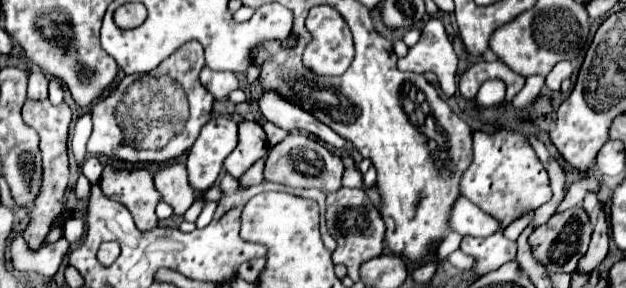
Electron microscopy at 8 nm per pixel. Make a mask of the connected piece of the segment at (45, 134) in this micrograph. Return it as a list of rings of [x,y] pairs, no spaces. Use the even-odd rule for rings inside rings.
[[[26,101],[22,107],[22,119],[26,125],[36,129],[40,135],[40,153],[42,153],[42,183],[40,193],[34,199],[34,207],[30,213],[30,219],[22,231],[22,237],[30,247],[38,247],[40,241],[46,237],[46,233],[52,229],[52,225],[58,219],[72,217],[74,209],[66,207],[64,195],[70,181],[70,163],[68,163],[68,149],[66,149],[66,137],[68,137],[68,125],[70,125],[70,107],[66,103],[52,105],[46,101]]]

